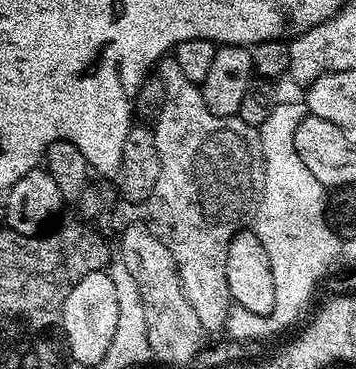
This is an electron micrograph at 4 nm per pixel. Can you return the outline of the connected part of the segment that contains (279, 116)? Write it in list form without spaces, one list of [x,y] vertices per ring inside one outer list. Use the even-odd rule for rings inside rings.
[[[277,102],[266,121],[258,128],[262,157],[264,158],[264,174],[267,176],[267,191],[265,191],[263,206],[260,207],[258,241],[266,249],[266,257],[270,257],[270,273],[274,273],[274,291],[279,295],[292,295],[292,299],[304,299],[304,295],[314,295],[315,283],[322,273],[329,270],[329,260],[336,253],[336,240],[329,235],[324,227],[323,212],[328,210],[327,201],[321,194],[320,187],[313,182],[309,169],[302,163],[295,151],[294,135],[296,125],[306,116],[303,102]]]

